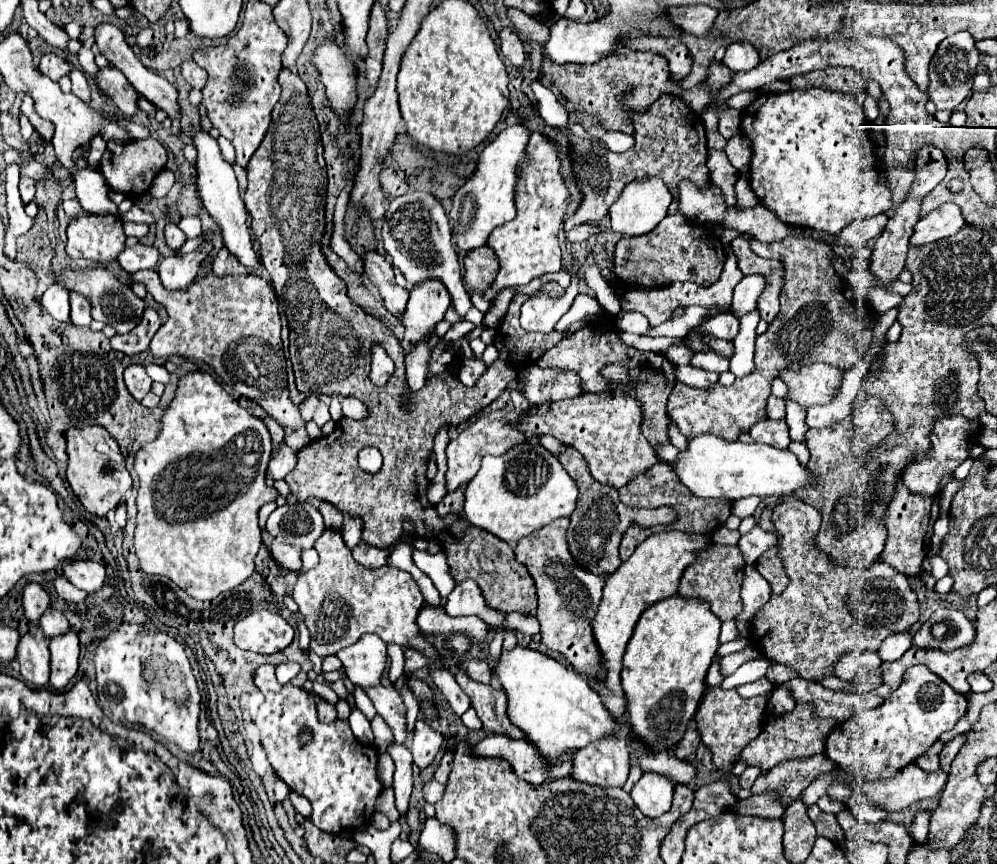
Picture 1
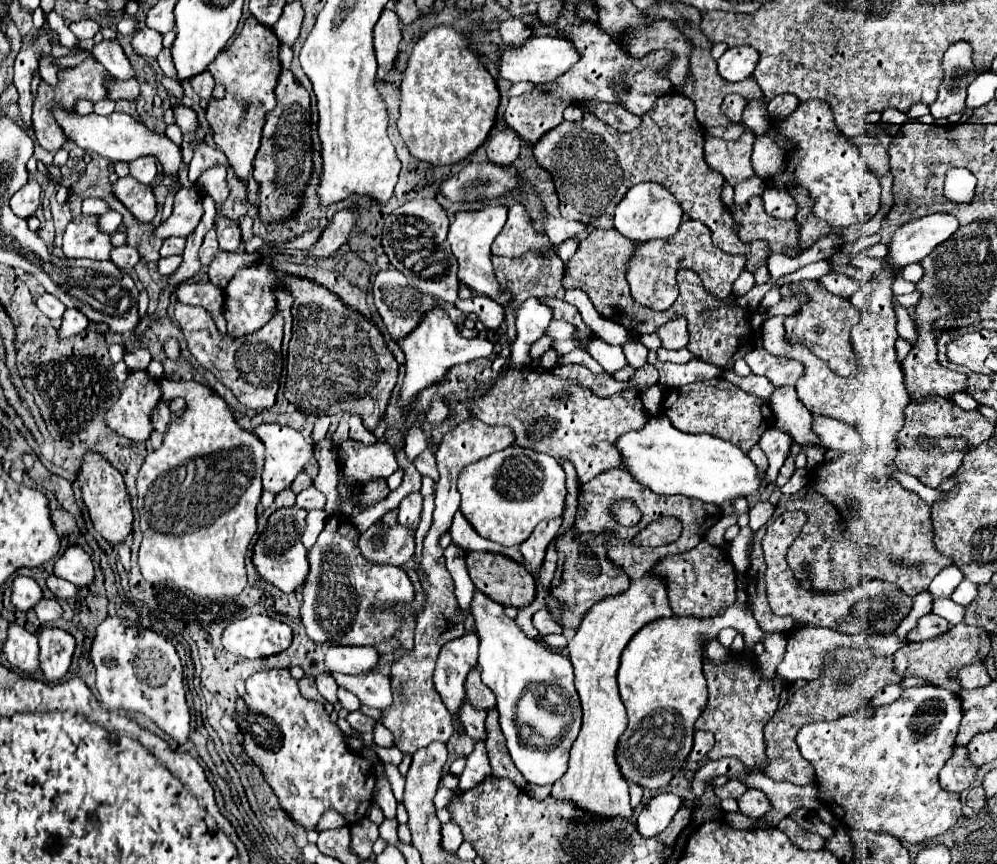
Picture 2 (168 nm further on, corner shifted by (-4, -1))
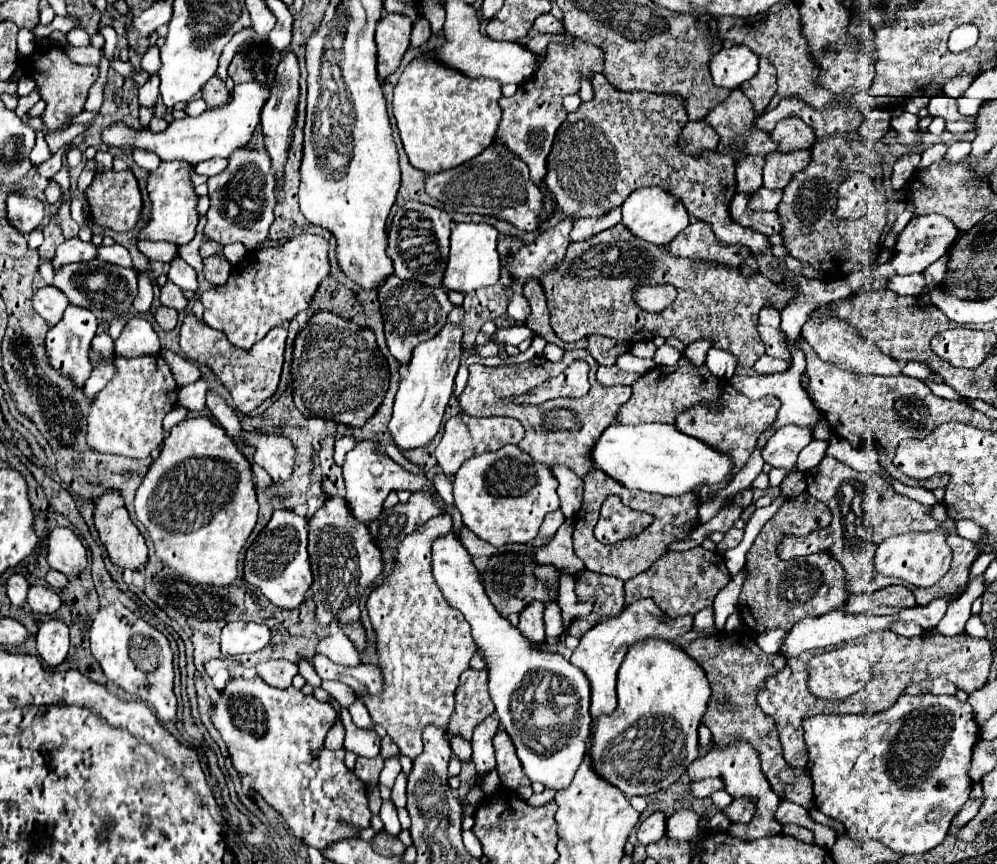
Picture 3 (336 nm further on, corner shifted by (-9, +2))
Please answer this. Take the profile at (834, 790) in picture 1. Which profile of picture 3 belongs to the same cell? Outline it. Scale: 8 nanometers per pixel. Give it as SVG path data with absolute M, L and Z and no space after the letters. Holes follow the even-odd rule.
M736 798L726 810L726 816L732 820L732 822L742 822L746 824L748 820L752 820L754 812L756 812L756 802L750 800L750 798Z

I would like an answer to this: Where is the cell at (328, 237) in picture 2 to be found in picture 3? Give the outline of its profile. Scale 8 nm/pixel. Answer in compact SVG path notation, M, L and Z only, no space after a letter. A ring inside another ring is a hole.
M302 234L284 242L278 248L248 252L232 270L228 282L220 288L210 288L198 296L204 304L204 322L222 330L226 338L244 350L274 326L290 322L298 312L308 310L318 284L330 272L328 258L330 242L318 234Z

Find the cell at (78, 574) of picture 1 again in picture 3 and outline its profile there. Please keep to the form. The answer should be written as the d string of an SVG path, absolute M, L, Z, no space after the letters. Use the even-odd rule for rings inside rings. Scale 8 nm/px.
M54 528L48 536L48 564L68 578L80 576L88 564L88 552L70 528Z

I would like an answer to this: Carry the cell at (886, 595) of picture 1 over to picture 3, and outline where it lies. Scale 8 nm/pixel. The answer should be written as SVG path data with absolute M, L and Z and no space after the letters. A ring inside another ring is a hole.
M888 586L888 588L882 588L874 594L850 596L842 610L850 612L850 614L864 612L864 614L884 616L884 614L896 614L902 608L912 608L914 604L916 604L914 594L906 586Z

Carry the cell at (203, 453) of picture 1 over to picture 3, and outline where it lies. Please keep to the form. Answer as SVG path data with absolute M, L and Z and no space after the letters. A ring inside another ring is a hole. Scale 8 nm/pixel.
M198 414L178 422L164 438L160 456L148 468L136 490L136 516L148 530L156 558L194 584L228 586L238 578L240 550L256 526L258 502L252 482L252 464L238 450L232 438L210 416Z

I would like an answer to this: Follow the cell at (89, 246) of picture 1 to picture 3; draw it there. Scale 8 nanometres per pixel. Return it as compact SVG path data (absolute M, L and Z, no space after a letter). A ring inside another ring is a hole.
M78 236L64 240L54 256L54 268L68 264L68 262L88 262L92 258L96 258L98 248L92 242L84 242Z

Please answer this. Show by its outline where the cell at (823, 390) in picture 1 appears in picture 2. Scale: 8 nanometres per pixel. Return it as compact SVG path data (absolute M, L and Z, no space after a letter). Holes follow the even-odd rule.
M753 349L745 355L745 361L755 375L767 377L775 387L795 385L805 369L799 361L787 357L773 357L765 349Z

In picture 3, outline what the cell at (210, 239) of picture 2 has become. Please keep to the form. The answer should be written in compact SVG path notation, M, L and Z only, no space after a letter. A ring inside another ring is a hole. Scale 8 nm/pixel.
M246 150L246 152L232 152L228 158L228 168L208 180L210 190L210 210L208 210L208 224L206 236L220 242L244 242L246 250L256 246L258 242L268 238L268 228L274 220L274 182L270 174L270 156L266 150Z

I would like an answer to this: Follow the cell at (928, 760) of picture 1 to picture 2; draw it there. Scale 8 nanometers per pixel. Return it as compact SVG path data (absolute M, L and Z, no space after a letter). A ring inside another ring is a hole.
M955 747L953 757L945 763L945 767L939 771L939 783L943 789L951 793L961 793L971 787L975 781L977 765L969 759L967 747Z

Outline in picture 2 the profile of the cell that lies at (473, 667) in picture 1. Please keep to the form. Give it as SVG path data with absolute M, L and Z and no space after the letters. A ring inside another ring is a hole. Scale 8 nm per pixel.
M471 669L467 679L465 679L465 701L471 703L479 711L489 711L495 707L495 697L481 683L481 675L477 669Z

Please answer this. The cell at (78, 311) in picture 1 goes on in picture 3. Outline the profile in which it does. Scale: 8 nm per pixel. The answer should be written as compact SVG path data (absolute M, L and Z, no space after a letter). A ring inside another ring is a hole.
M68 306L62 320L56 326L52 326L46 336L46 350L50 356L50 364L54 368L58 368L60 372L70 374L78 384L84 384L86 378L90 376L88 350L90 350L90 342L96 334L96 328L98 328L98 320L90 310L78 308L78 306Z

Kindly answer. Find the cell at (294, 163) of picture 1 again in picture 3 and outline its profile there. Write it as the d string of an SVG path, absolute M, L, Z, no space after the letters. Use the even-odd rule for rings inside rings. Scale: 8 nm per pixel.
M318 312L298 332L298 336L294 340L290 372L292 372L294 404L300 408L300 412L304 416L336 420L336 422L344 422L352 428L364 426L376 414L376 410L380 408L380 404L388 392L388 384L390 384L390 368L376 344L374 332L364 330L362 326L354 324L352 320L346 320L346 318L330 314L330 312Z

